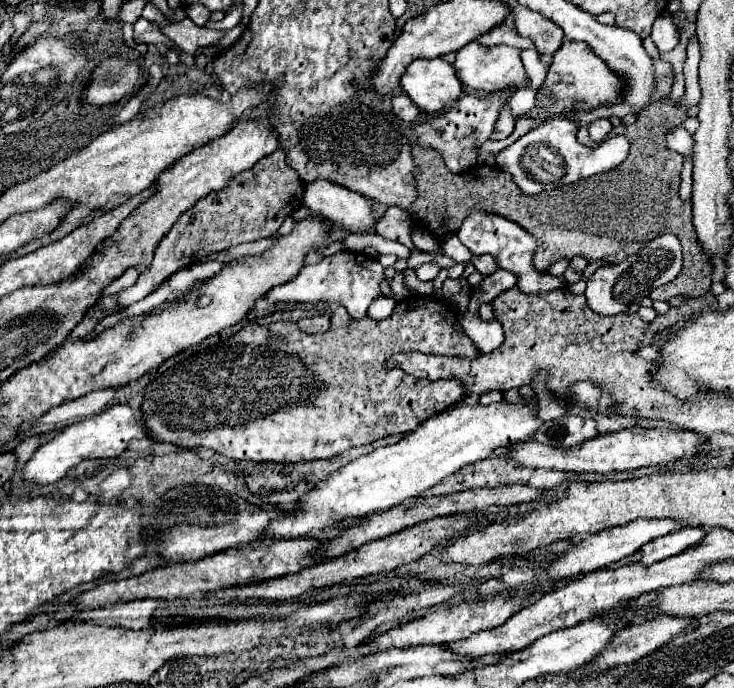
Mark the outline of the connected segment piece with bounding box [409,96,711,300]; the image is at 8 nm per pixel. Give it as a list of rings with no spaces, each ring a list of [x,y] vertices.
[[[671,96],[661,98],[659,102],[651,104],[649,110],[645,108],[637,116],[635,124],[615,128],[617,134],[623,134],[631,142],[627,162],[607,174],[591,176],[587,180],[579,180],[575,184],[535,196],[523,194],[511,182],[511,176],[497,166],[485,164],[461,174],[453,174],[445,168],[445,162],[437,150],[413,144],[419,196],[409,212],[417,214],[421,224],[439,238],[443,234],[457,232],[463,218],[471,212],[471,208],[477,208],[477,204],[487,212],[501,214],[523,226],[539,240],[539,248],[533,258],[533,264],[539,272],[547,272],[551,264],[563,258],[571,260],[575,256],[583,256],[587,262],[601,260],[603,264],[619,264],[623,258],[637,254],[659,234],[671,232],[679,236],[683,246],[683,270],[673,282],[655,288],[649,296],[651,300],[667,300],[679,295],[699,297],[711,288],[711,264],[697,244],[697,234],[691,224],[691,202],[683,202],[677,194],[681,186],[683,156],[665,146],[667,128],[681,126],[686,117],[687,108],[679,106],[679,102],[673,102]]]

